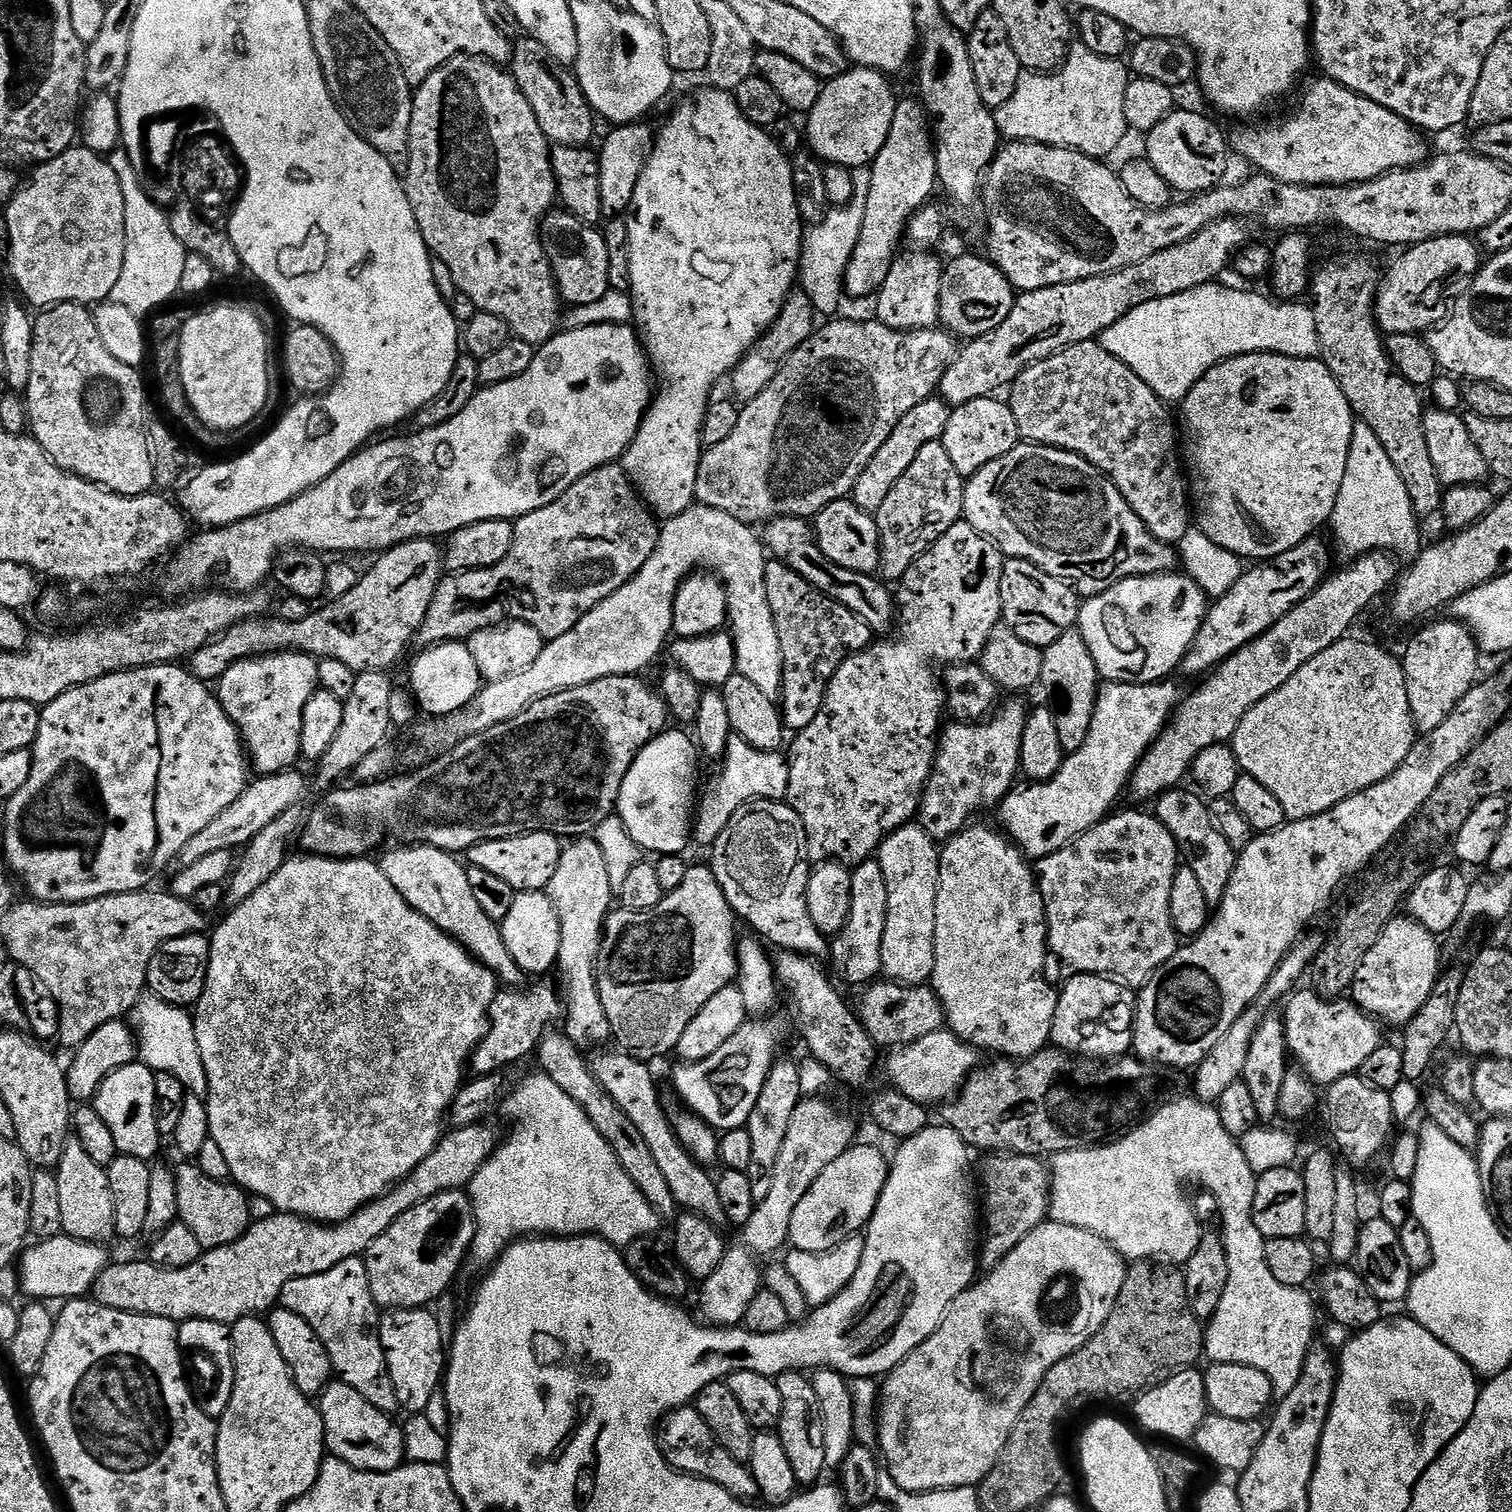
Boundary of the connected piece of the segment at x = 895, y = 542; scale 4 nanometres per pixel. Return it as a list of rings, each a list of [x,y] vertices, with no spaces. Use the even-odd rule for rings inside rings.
[[[935,440],[918,450],[918,458],[874,513],[880,535],[879,575],[885,581],[899,582],[930,545],[938,542],[950,526],[961,523],[965,483],[966,477],[958,474],[954,462],[950,462],[943,442]]]

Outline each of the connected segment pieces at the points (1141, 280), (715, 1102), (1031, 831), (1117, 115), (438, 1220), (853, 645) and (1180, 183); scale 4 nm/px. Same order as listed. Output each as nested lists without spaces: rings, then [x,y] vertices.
[[[1240,218],[1216,220],[1210,226],[1198,230],[1186,242],[1178,242],[1178,246],[1170,246],[1170,250],[1158,250],[1158,254],[1150,254],[1150,258],[1142,258],[1142,262],[1134,262],[1134,266],[1126,266],[1117,272],[1105,276],[1086,278],[1078,282],[1066,282],[1058,286],[1046,286],[1042,290],[1019,293],[1012,301],[1010,314],[1006,314],[1006,322],[998,326],[998,330],[990,330],[990,334],[982,334],[977,340],[969,340],[957,351],[954,362],[946,370],[938,392],[949,406],[974,402],[978,398],[996,396],[999,388],[1007,389],[1030,366],[1050,358],[1055,352],[1074,346],[1078,342],[1096,340],[1106,329],[1114,326],[1118,318],[1130,314],[1138,306],[1146,302],[1154,302],[1158,298],[1170,298],[1170,294],[1182,294],[1186,290],[1194,290],[1203,284],[1219,281],[1224,271],[1229,271],[1235,261],[1236,253],[1249,243],[1250,236],[1244,229],[1245,221]]]
[[[773,1019],[746,1020],[709,1058],[678,1065],[680,1067],[674,1072],[674,1088],[681,1098],[679,1101],[718,1132],[745,1127],[762,1094],[762,1086],[778,1058],[779,1044],[780,1032]]]
[[[1172,682],[1101,683],[1087,746],[1071,753],[1054,778],[1023,782],[1001,802],[999,827],[1029,861],[1062,850],[1062,846],[1093,828],[1117,807],[1138,762],[1167,728],[1182,699],[1182,692],[1168,683]]]
[[[1076,42],[1068,49],[1068,56],[1064,59],[1064,65],[1056,69],[1055,72],[1047,74],[1043,72],[1030,72],[1027,70],[1021,71],[1018,78],[1018,86],[1014,90],[1014,98],[1010,98],[1010,102],[1004,103],[1003,106],[998,106],[994,109],[996,117],[996,125],[1000,131],[1001,137],[1008,142],[1031,142],[1033,144],[1049,144],[1055,148],[1069,148],[1075,152],[1081,152],[1087,156],[1095,156],[1097,158],[1108,158],[1112,151],[1119,146],[1124,140],[1124,135],[1129,135],[1130,129],[1126,122],[1126,86],[1130,79],[1130,68],[1123,59],[1115,60],[1114,58],[1102,58],[1098,54],[1094,54],[1094,50],[1087,48],[1085,44]]]
[[[467,1191],[439,1192],[426,1202],[406,1210],[402,1218],[398,1218],[370,1246],[362,1257],[366,1266],[366,1278],[370,1278],[370,1294],[374,1298],[377,1309],[394,1308],[428,1308],[451,1286],[460,1272],[460,1267],[469,1259],[474,1234],[476,1233],[476,1215],[472,1199]]]
[[[769,559],[766,566],[766,598],[770,602],[770,610],[774,614],[774,626],[778,630],[778,642],[782,646],[782,662],[784,663],[784,686],[780,689],[778,707],[784,717],[784,727],[789,733],[802,731],[818,714],[832,676],[854,654],[864,651],[873,643],[874,633],[870,625],[862,622],[846,606],[834,602],[823,592],[819,592],[806,578],[794,574],[779,560]]]
[[[1174,110],[1169,116],[1162,118],[1162,122],[1154,126],[1154,130],[1146,133],[1146,158],[1177,193],[1211,192],[1225,179],[1223,176],[1228,172],[1229,141],[1227,144],[1223,130],[1214,121],[1207,120],[1202,113],[1180,111]]]

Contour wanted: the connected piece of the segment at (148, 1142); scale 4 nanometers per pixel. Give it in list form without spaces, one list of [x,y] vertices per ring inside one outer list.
[[[142,1062],[122,1066],[122,1070],[114,1070],[106,1082],[96,1091],[94,1107],[98,1110],[102,1122],[114,1137],[114,1146],[121,1156],[155,1161],[160,1152],[162,1137],[158,1130],[156,1117],[156,1091],[154,1082],[156,1073]]]

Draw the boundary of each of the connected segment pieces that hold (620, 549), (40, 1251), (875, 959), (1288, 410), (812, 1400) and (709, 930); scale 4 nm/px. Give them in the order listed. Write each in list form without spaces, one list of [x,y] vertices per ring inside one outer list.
[[[619,463],[607,464],[582,478],[578,478],[578,482],[574,482],[574,486],[570,486],[570,490],[566,490],[566,494],[562,494],[562,498],[558,498],[550,506],[542,506],[542,510],[534,510],[530,514],[521,516],[519,520],[515,521],[515,526],[514,546],[510,546],[510,554],[506,554],[506,558],[502,558],[502,562],[498,562],[498,566],[479,568],[473,572],[448,574],[440,581],[438,590],[434,594],[434,602],[430,604],[430,610],[422,622],[420,631],[416,634],[415,643],[417,645],[435,646],[449,642],[464,642],[467,641],[468,637],[478,634],[478,630],[495,628],[498,624],[507,624],[514,620],[521,620],[530,626],[534,626],[534,630],[538,630],[538,634],[542,634],[545,642],[554,638],[562,638],[562,634],[574,630],[574,626],[578,626],[578,622],[586,614],[590,614],[590,610],[594,610],[594,606],[598,606],[598,602],[610,598],[610,594],[614,594],[614,590],[626,586],[626,582],[630,582],[634,578],[634,574],[638,574],[638,570],[642,570],[642,566],[654,550],[658,535],[657,517],[649,511],[644,501],[640,499],[640,493],[636,491],[632,481],[628,479]]]
[[[61,1234],[49,1240],[33,1243],[33,1245],[33,1248],[31,1245],[23,1253],[22,1259],[18,1264],[18,1271],[23,1295],[25,1297],[28,1295],[28,1298],[36,1302],[53,1302],[52,1300],[67,1302],[73,1298],[87,1297],[92,1291],[92,1284],[98,1278],[98,1274],[102,1274],[102,1270],[108,1267],[110,1263],[110,1257],[108,1257],[107,1252],[109,1249],[107,1247],[99,1244],[87,1244],[81,1240],[75,1240],[72,1236]]]
[[[869,858],[851,869],[852,889],[850,890],[850,918],[844,929],[830,940],[830,963],[848,984],[867,986],[881,975],[882,934],[886,934],[886,878],[882,874],[879,859]]]
[[[1247,352],[1244,356],[1231,356],[1210,371],[1192,387],[1190,394],[1179,405],[1178,424],[1182,429],[1182,464],[1190,485],[1190,500],[1194,505],[1194,520],[1200,529],[1218,546],[1230,550],[1248,562],[1267,562],[1286,550],[1294,550],[1306,538],[1317,535],[1320,527],[1332,519],[1332,511],[1338,502],[1338,490],[1342,490],[1342,478],[1346,478],[1346,466],[1350,458],[1350,442],[1354,417],[1342,386],[1330,374],[1323,359],[1303,360],[1297,356],[1282,356],[1279,352]]]
[[[803,1371],[783,1372],[775,1377],[778,1394],[782,1394],[782,1414],[778,1425],[778,1435],[786,1450],[786,1458],[790,1458],[790,1466],[794,1469],[797,1485],[815,1486],[821,1483],[825,1475],[825,1441],[822,1436],[822,1418],[818,1397],[814,1394],[814,1386]]]
[[[707,863],[689,866],[682,886],[667,893],[660,904],[650,910],[609,912],[596,962],[597,990],[612,1027],[611,1039],[617,1040],[627,1055],[653,1062],[667,1052],[675,1053],[682,1034],[686,1034],[686,1026],[694,1022],[698,1010],[702,1010],[718,990],[729,987],[737,979],[736,924],[738,917],[728,904],[722,886],[718,886],[716,873]]]

